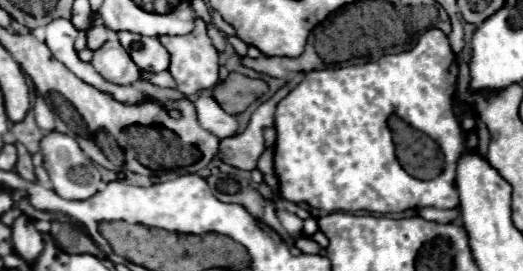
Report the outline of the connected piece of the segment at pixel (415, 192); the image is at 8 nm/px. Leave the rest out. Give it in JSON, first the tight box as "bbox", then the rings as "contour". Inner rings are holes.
{"bbox":[274,28,478,212],"contour":[[[432,28],[420,36],[416,46],[408,52],[388,54],[376,62],[338,70],[314,70],[284,98],[276,108],[276,148],[274,148],[274,172],[278,176],[280,194],[290,202],[306,202],[310,208],[324,212],[406,212],[426,206],[434,208],[458,208],[458,192],[454,186],[454,174],[462,150],[474,150],[478,136],[462,134],[458,116],[452,110],[454,92],[458,80],[458,62],[448,38],[442,30]],[[396,114],[414,128],[428,132],[432,140],[444,148],[446,168],[434,180],[416,180],[408,176],[396,160],[394,142],[386,124],[388,116]]]}

